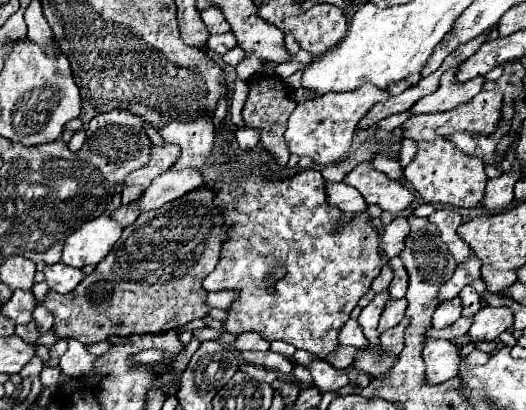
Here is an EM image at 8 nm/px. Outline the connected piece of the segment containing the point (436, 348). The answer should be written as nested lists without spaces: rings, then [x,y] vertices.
[[[427,339],[423,359],[429,383],[443,383],[459,375],[459,349],[447,339]]]

